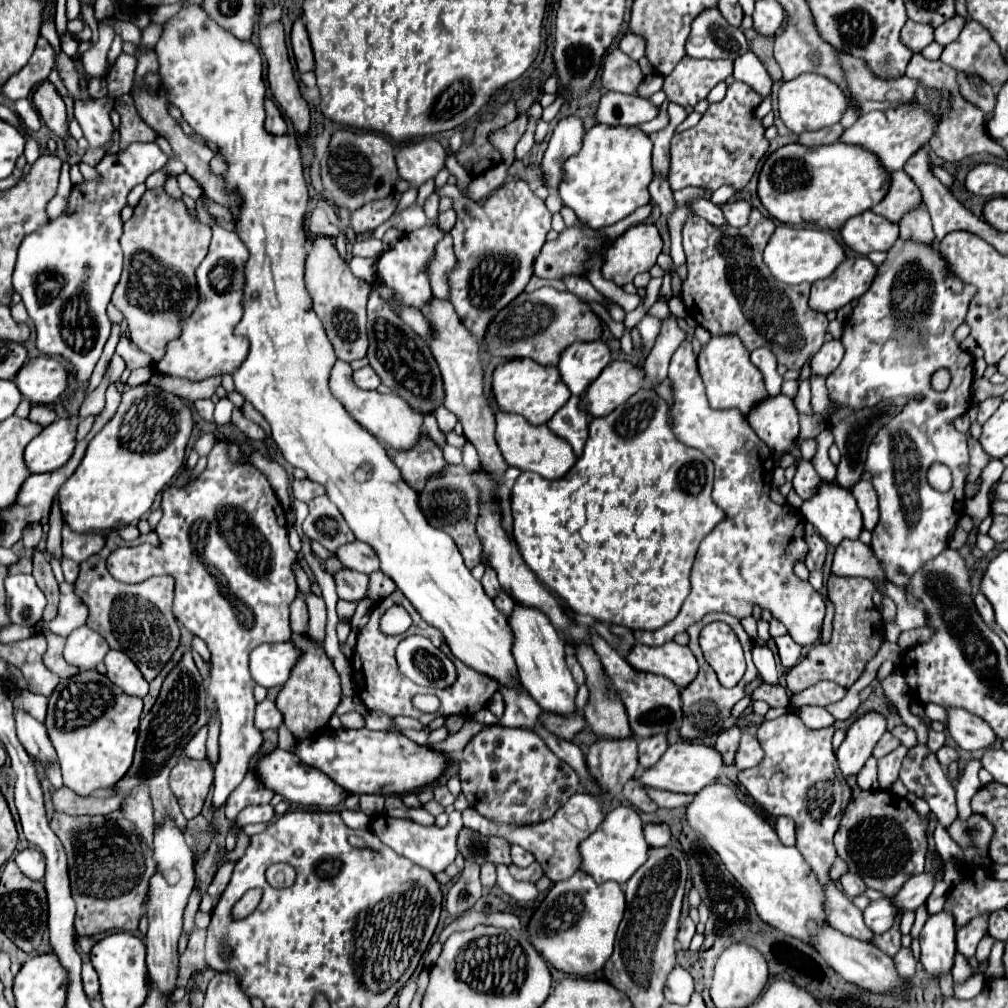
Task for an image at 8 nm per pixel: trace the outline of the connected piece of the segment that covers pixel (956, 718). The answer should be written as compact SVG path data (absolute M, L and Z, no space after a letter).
M946 710L946 716L950 736L964 750L984 750L996 740L994 730L982 718L968 714L968 710Z

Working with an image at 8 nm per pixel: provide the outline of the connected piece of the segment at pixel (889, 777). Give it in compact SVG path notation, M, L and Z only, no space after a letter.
M898 746L896 750L892 750L890 754L878 760L878 782L882 790L888 790L890 784L898 780L898 770L904 754L906 754L906 746Z

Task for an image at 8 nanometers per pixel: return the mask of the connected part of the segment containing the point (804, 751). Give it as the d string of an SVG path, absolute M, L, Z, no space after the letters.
M794 714L766 720L756 734L764 750L764 758L760 766L738 772L738 782L768 814L788 816L796 822L796 848L812 866L812 872L824 886L824 912L828 924L848 936L872 942L874 932L870 932L870 928L864 924L862 912L852 904L850 898L844 896L844 892L838 890L838 886L830 878L832 862L838 856L834 848L834 834L850 802L850 788L838 768L832 748L832 734L832 726L812 730L806 728Z

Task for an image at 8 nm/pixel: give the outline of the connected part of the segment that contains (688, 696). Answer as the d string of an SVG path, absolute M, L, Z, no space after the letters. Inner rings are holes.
M712 612L712 614L706 614L700 622L696 622L696 624L692 624L688 630L688 636L690 636L690 642L688 642L688 648L692 650L692 654L696 656L696 660L698 660L698 664L700 664L700 672L698 672L698 676L696 676L696 680L690 684L690 686L686 686L684 690L682 690L682 706L684 706L684 722L682 722L682 728L680 728L680 736L682 738L688 738L688 740L692 740L692 742L700 742L700 744L714 744L716 742L716 736L718 736L718 728L724 728L726 724L728 724L728 720L730 720L730 708L738 702L738 700L742 700L744 696L746 696L746 686L750 684L750 682L754 682L756 678L758 678L758 670L756 670L756 666L752 664L752 658L750 658L750 648L752 648L752 640L748 638L748 634L742 630L742 626L740 626L740 620L736 620L736 618L732 618L732 616L728 616L728 614L716 614L716 612ZM716 620L722 620L722 622L726 622L734 632L736 632L736 636L738 636L738 640L740 640L740 644L744 646L744 654L746 654L746 676L734 686L734 688L724 688L724 686L720 686L720 682L718 682L718 678L716 678L716 674L714 674L714 670L712 670L712 666L704 660L704 656L702 656L702 652L700 652L700 646L698 646L698 634L700 634L700 630L706 626L706 624L710 624L710 622L716 622Z

